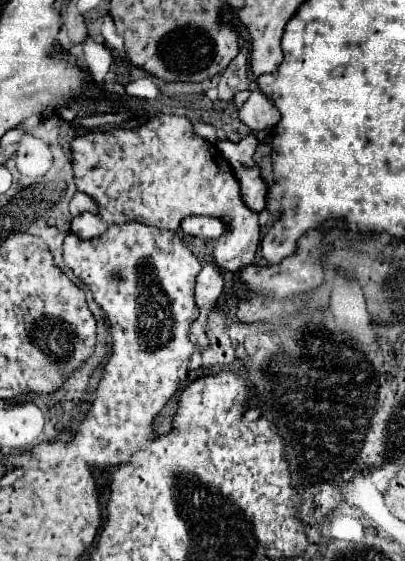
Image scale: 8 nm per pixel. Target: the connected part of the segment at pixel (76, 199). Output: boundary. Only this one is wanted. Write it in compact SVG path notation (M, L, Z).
M76 192L69 203L69 210L73 217L83 213L97 213L97 207L94 201L85 193Z

